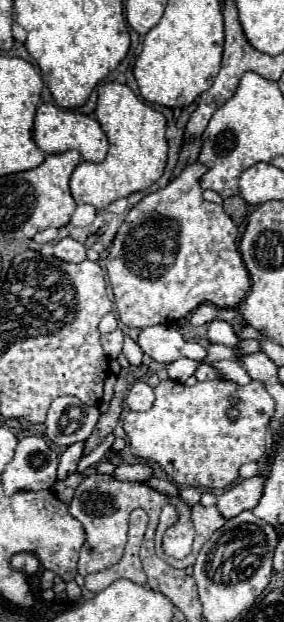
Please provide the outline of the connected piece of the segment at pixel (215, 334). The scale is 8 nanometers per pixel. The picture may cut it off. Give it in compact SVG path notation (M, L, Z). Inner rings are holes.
M211 320L207 324L207 338L213 344L225 344L229 348L237 348L243 340L243 338L237 336L233 324L229 324L225 320Z

